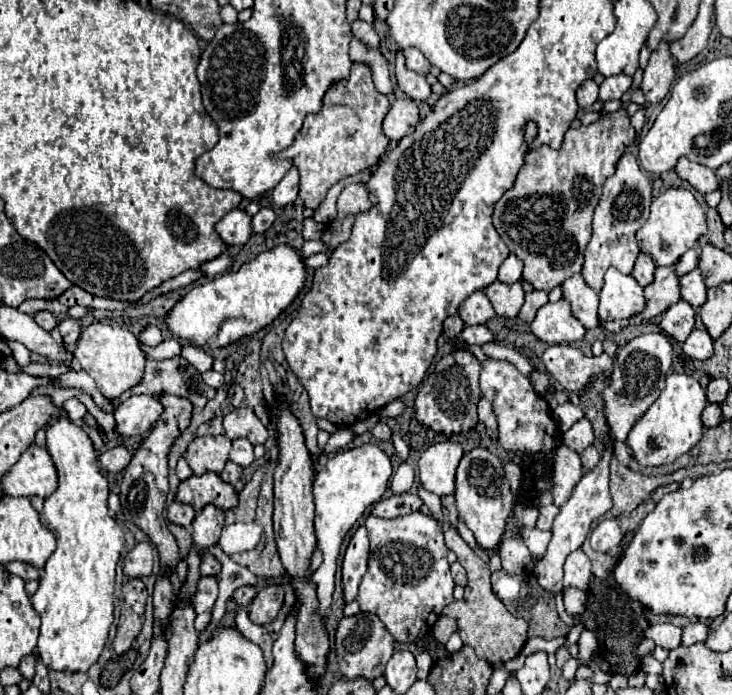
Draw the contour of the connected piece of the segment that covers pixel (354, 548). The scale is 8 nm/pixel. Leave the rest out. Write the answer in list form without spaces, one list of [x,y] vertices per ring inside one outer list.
[[[359,526],[353,534],[345,558],[342,563],[342,584],[345,602],[353,602],[357,598],[357,588],[361,578],[367,572],[367,560],[369,560],[369,538],[365,526]]]

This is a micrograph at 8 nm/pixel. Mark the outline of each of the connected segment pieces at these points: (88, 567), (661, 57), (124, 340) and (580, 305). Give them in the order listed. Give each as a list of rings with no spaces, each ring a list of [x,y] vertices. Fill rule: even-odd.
[[[65,412],[53,416],[49,426],[45,428],[47,434],[47,452],[53,458],[57,468],[57,490],[45,498],[45,506],[41,512],[41,522],[53,532],[57,538],[55,552],[47,558],[43,568],[43,576],[39,580],[39,590],[31,596],[33,608],[41,616],[41,632],[37,652],[47,668],[53,670],[73,670],[73,672],[87,672],[93,662],[97,662],[105,642],[109,628],[113,624],[113,586],[115,586],[115,566],[119,556],[125,548],[125,536],[119,524],[109,516],[107,498],[109,498],[109,482],[101,474],[97,464],[97,454],[93,450],[93,442],[87,432],[73,424]]]
[[[663,40],[651,52],[647,68],[643,72],[641,90],[649,104],[657,104],[667,96],[671,82],[675,80],[675,68],[677,68],[677,62],[675,62],[673,54],[669,52],[669,42]]]
[[[97,320],[91,322],[89,326],[83,328],[73,356],[79,362],[79,366],[97,382],[103,396],[119,398],[123,392],[139,384],[139,380],[143,378],[145,360],[143,354],[139,352],[137,336],[131,334],[127,328],[111,326],[107,322],[97,322]]]
[[[573,274],[561,284],[563,298],[571,304],[571,314],[587,328],[597,328],[599,326],[599,296],[595,290],[591,290],[581,274]]]

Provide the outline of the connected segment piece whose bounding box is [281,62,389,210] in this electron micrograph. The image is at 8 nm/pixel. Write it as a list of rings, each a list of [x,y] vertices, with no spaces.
[[[355,62],[347,82],[339,80],[331,84],[323,96],[323,108],[317,114],[309,114],[305,118],[295,142],[281,152],[281,156],[291,160],[291,164],[299,170],[299,198],[305,208],[319,208],[333,184],[379,162],[389,146],[389,140],[381,130],[381,122],[387,112],[389,100],[377,92],[371,78],[371,68],[367,64]]]

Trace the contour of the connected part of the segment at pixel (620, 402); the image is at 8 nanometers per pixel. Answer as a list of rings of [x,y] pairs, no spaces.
[[[649,332],[641,334],[627,342],[627,346],[615,356],[613,372],[611,372],[611,386],[605,388],[605,418],[611,426],[611,438],[625,442],[627,432],[635,424],[635,420],[657,400],[659,392],[663,390],[667,370],[671,366],[673,348],[665,334]]]

